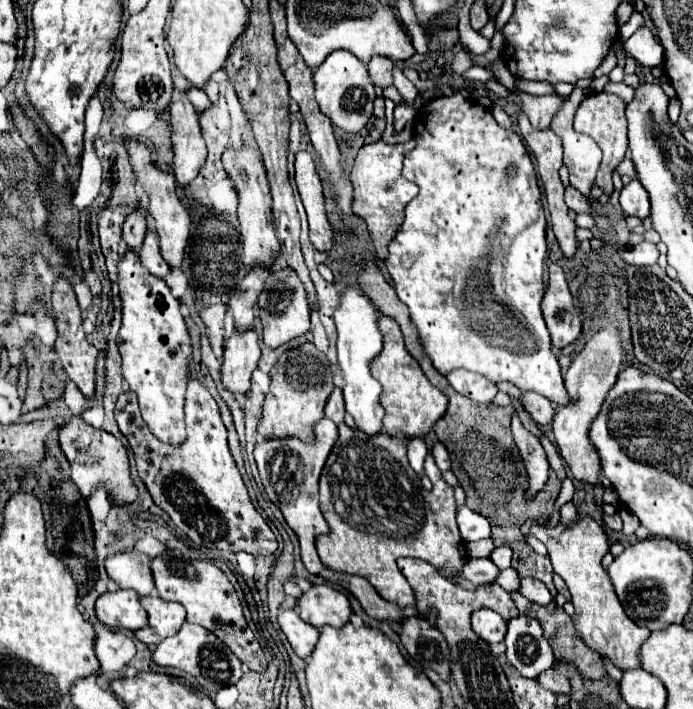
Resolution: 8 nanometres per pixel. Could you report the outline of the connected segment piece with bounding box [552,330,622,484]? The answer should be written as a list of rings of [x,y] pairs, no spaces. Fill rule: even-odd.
[[[602,330],[602,332],[594,334],[592,340],[586,342],[586,346],[574,358],[574,362],[572,362],[572,366],[566,372],[566,378],[564,378],[566,390],[570,392],[570,396],[576,396],[578,400],[574,404],[556,408],[554,422],[552,422],[552,432],[556,436],[560,456],[570,466],[572,476],[576,480],[584,482],[584,484],[596,484],[598,482],[600,458],[598,458],[598,452],[594,450],[594,446],[590,444],[588,428],[590,428],[592,420],[596,418],[596,414],[600,412],[602,400],[606,398],[610,386],[614,386],[616,376],[620,372],[620,366],[622,366],[622,346],[620,346],[618,334],[612,332],[612,330]]]

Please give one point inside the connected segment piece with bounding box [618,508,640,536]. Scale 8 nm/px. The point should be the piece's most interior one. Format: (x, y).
(631, 522)

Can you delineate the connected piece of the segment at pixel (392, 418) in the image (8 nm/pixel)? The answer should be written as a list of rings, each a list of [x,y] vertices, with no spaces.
[[[380,316],[378,328],[384,336],[384,348],[378,354],[378,358],[374,358],[370,372],[382,384],[384,390],[382,392],[382,406],[386,408],[384,428],[392,436],[404,434],[406,438],[424,438],[432,430],[434,422],[442,418],[442,414],[446,412],[448,398],[442,392],[438,392],[436,386],[430,384],[430,380],[422,374],[422,368],[414,362],[414,358],[406,350],[400,326],[392,318]]]

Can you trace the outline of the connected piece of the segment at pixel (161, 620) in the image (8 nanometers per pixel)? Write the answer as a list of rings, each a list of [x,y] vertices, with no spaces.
[[[156,594],[144,596],[142,606],[148,612],[148,626],[134,632],[134,636],[148,646],[156,646],[164,638],[174,636],[186,622],[184,606],[180,606],[176,602],[166,602],[162,598],[158,598]]]

